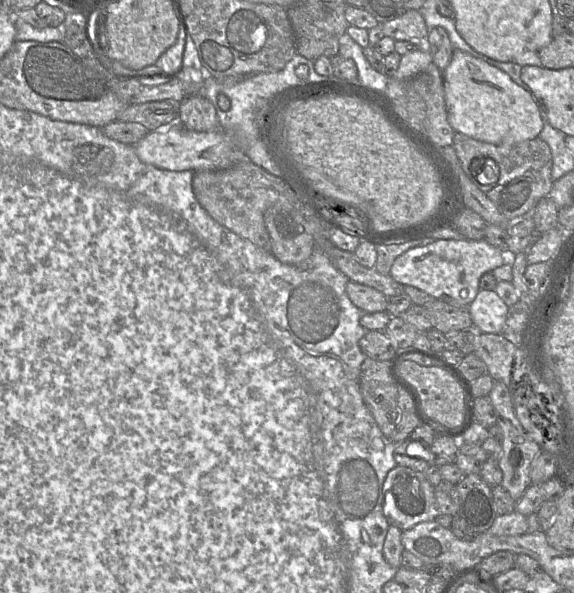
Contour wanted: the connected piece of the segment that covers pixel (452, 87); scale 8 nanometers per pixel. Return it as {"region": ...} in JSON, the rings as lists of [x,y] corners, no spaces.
{"region":[[[453,49],[452,59],[442,72],[448,122],[455,132],[473,139],[500,145],[512,146],[522,141],[534,139],[543,129],[540,107],[532,93],[516,84],[501,69],[473,57],[467,52]]]}

